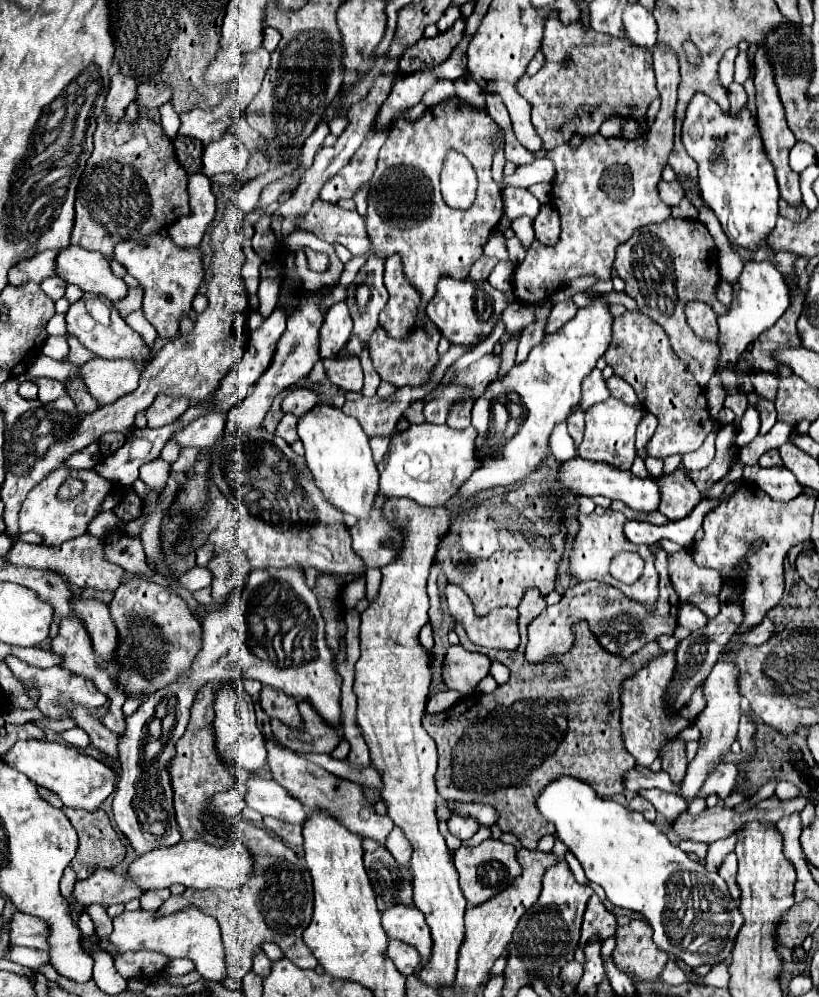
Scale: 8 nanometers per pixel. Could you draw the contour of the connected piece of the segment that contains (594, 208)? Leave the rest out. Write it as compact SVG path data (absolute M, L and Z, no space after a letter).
M653 47L653 67L661 107L655 123L643 139L625 141L621 137L605 139L603 135L585 137L577 151L559 145L547 153L555 163L551 203L559 213L561 237L557 245L543 245L537 239L531 243L527 257L515 269L513 289L517 299L539 303L551 297L571 279L593 275L597 281L613 277L615 247L627 241L633 229L649 223L661 223L669 217L669 207L657 193L661 169L667 165L673 147L673 111L677 103L679 65L675 53L667 47Z

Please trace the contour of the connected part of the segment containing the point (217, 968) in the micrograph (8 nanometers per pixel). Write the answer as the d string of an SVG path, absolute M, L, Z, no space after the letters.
M185 907L169 917L157 917L151 911L125 911L123 915L113 919L113 931L109 935L109 943L115 945L117 953L129 951L157 951L167 955L169 959L185 957L197 965L197 971L203 979L223 981L227 979L227 953L223 947L219 923L211 919L211 915L199 911L199 907Z

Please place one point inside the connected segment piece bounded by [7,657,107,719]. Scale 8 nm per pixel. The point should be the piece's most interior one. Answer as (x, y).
(58, 690)

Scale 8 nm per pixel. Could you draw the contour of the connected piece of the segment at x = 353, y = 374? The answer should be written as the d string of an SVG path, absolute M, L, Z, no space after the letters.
M339 357L323 359L331 383L339 385L345 391L361 391L363 387L363 369L357 357Z

